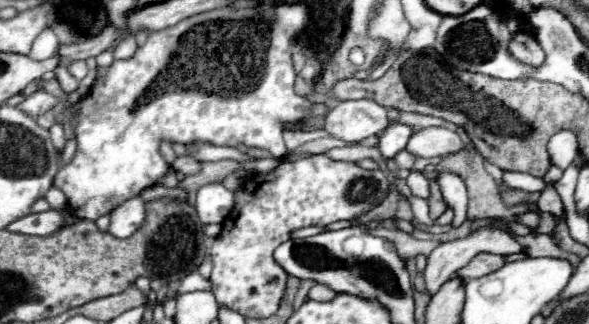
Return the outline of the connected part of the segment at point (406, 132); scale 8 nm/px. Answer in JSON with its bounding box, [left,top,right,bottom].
[378,121,414,159]

